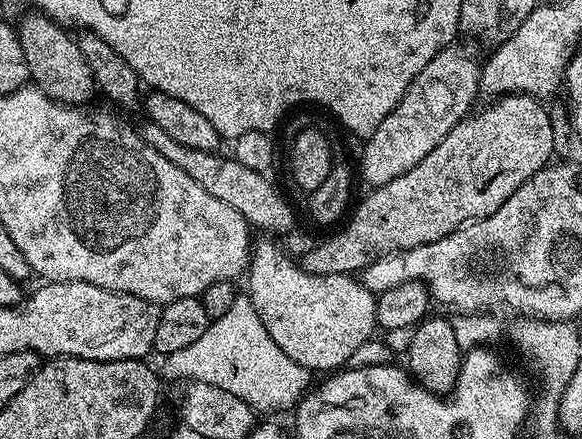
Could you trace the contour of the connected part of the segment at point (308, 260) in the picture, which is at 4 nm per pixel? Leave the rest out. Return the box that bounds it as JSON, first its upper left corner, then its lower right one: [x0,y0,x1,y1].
[299,93,555,276]

